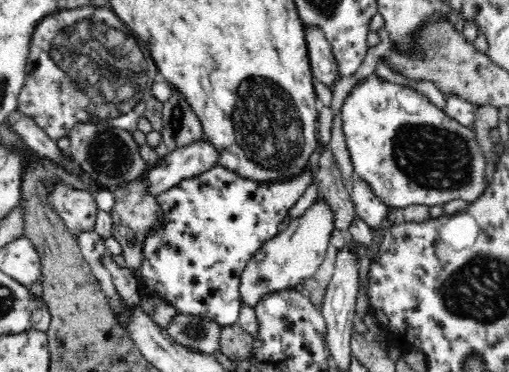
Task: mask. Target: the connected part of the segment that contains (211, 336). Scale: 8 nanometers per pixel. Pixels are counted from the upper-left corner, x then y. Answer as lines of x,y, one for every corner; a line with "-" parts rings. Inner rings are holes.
178,312
168,324
166,334
192,352
214,356
214,352
222,352
222,328
222,324
206,316

